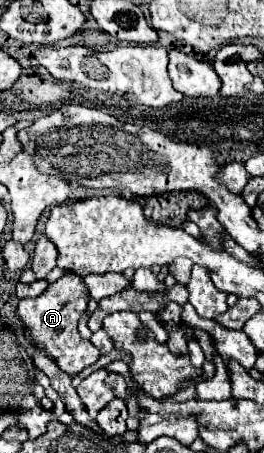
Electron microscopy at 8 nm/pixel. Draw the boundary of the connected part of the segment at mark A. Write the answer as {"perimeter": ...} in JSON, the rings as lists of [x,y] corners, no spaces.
{"perimeter":[[[65,273],[59,281],[51,283],[47,291],[33,299],[21,299],[17,305],[17,317],[21,319],[25,331],[29,333],[29,339],[33,345],[37,345],[45,355],[51,355],[55,359],[57,367],[61,367],[67,375],[77,375],[83,369],[97,363],[101,357],[99,349],[91,345],[91,341],[79,337],[77,321],[81,313],[85,313],[89,303],[89,291],[83,283],[83,279],[75,273]]]}

